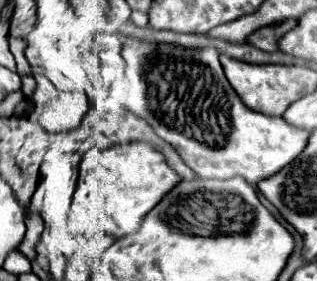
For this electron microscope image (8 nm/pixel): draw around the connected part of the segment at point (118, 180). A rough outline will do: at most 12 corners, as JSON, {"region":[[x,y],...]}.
{"region":[[148,143],[92,147],[74,235],[120,239],[180,181]]}

